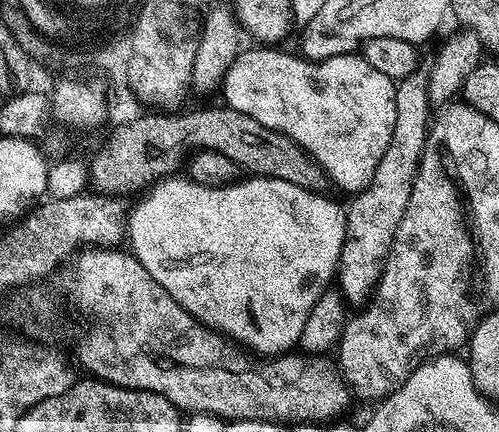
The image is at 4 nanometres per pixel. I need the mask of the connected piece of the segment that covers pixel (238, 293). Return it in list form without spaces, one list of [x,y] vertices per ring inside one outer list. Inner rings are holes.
[[[171,175],[151,186],[149,186],[148,191],[141,194],[142,202],[135,207],[134,210],[129,211],[128,213],[128,227],[130,223],[130,245],[129,248],[132,250],[135,257],[137,257],[138,262],[142,264],[148,271],[148,275],[152,275],[152,279],[156,279],[156,283],[160,283],[160,287],[164,287],[164,291],[168,291],[168,295],[172,295],[172,299],[176,299],[176,303],[180,303],[180,307],[184,307],[189,311],[190,314],[196,320],[202,322],[203,325],[207,325],[210,329],[217,329],[219,333],[235,340],[242,347],[245,347],[247,350],[253,351],[255,349],[258,352],[258,355],[282,355],[287,351],[293,350],[295,346],[298,345],[298,340],[300,335],[304,331],[304,323],[308,319],[308,315],[314,309],[314,305],[320,299],[321,295],[328,286],[335,280],[336,270],[338,268],[338,257],[342,253],[342,244],[346,238],[346,215],[343,209],[343,206],[340,204],[336,205],[332,201],[328,201],[324,195],[319,195],[316,193],[309,193],[304,191],[300,187],[296,187],[292,183],[284,183],[280,179],[275,177],[256,177],[251,176],[250,181],[242,181],[243,179],[235,180],[233,183],[228,185],[219,185],[218,188],[213,189],[212,187],[204,187],[203,185],[197,185],[194,181],[189,179],[183,179],[181,176]]]

